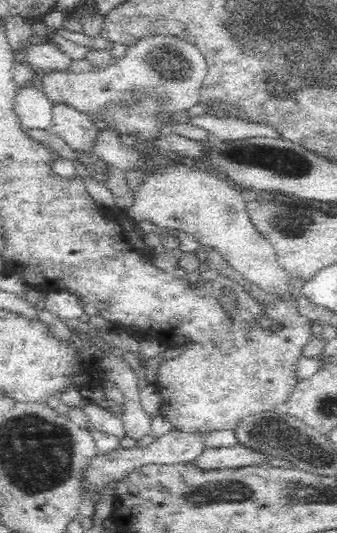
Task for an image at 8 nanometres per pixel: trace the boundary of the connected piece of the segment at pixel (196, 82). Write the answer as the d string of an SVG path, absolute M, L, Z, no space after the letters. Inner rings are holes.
M164 33L138 38L134 45L130 45L126 49L126 53L122 57L118 57L102 69L95 67L93 71L87 73L75 73L71 69L67 72L64 70L40 71L40 81L43 85L42 90L50 101L64 102L64 104L91 116L97 113L104 102L110 102L110 100L122 102L122 99L130 99L129 93L138 87L151 87L156 88L156 91L161 91L161 95L164 95L166 102L168 102L166 106L168 106L170 114L180 114L200 102L200 89L204 85L206 75L208 75L208 63L206 57L202 55L202 51L184 38Z

